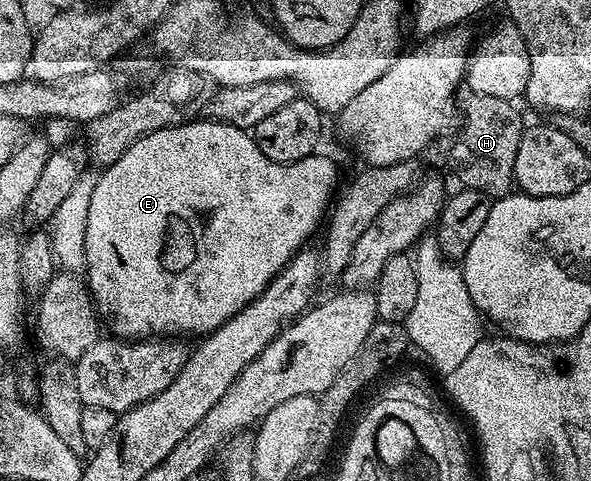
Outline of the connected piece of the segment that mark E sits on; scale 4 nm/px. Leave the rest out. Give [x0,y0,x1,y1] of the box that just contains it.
[82,119,336,339]

